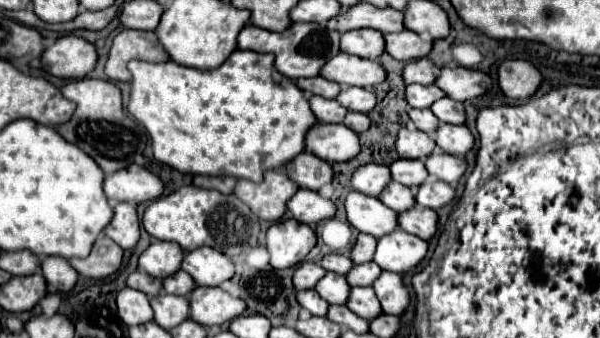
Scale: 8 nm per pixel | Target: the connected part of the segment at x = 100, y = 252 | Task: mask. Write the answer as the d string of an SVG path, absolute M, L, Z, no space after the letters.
M104 234L96 240L88 258L72 258L70 266L86 278L106 278L118 272L122 264L122 248L108 240Z

